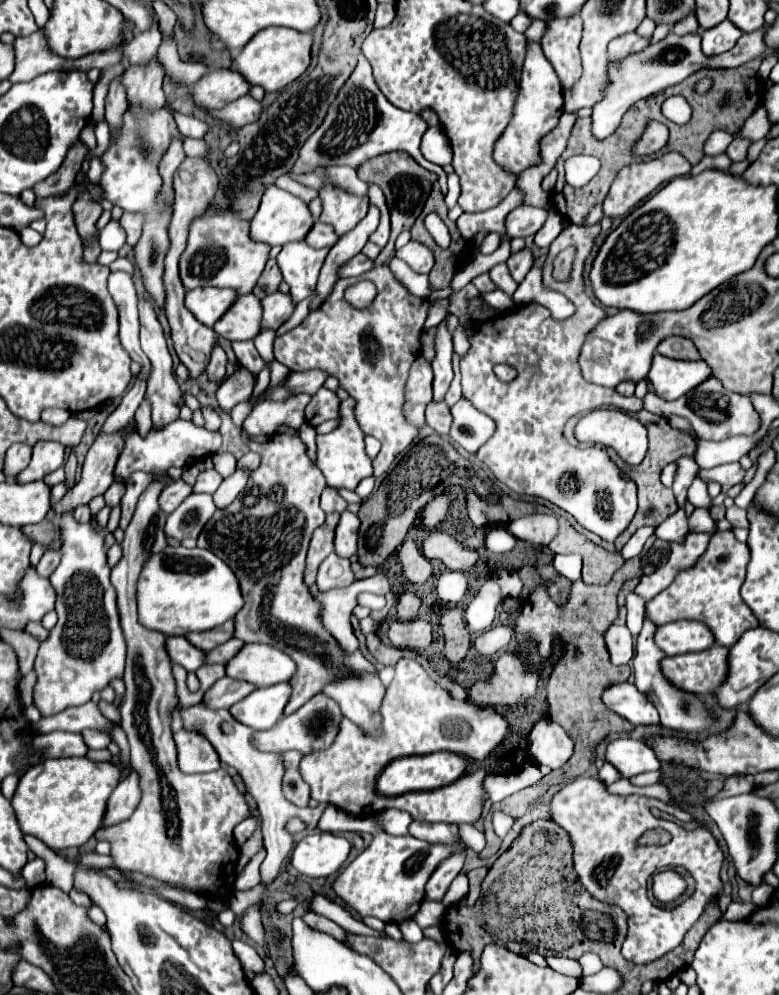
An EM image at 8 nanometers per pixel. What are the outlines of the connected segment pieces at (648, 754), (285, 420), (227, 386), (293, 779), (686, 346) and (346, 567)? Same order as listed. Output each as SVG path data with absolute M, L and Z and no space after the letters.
M616 739L606 749L606 761L610 761L626 779L650 771L660 769L660 761L654 751L636 739Z
M294 395L284 403L258 403L252 413L244 419L242 431L248 435L272 435L277 427L286 425L299 429L306 422L304 410L310 401L310 395Z
M238 365L236 371L230 377L226 377L226 381L220 385L220 389L216 393L220 409L230 411L236 403L248 399L252 395L252 389L254 389L252 373L246 367Z
M284 751L280 755L282 755L282 763L284 763L284 777L282 777L284 797L290 803L294 803L296 807L308 807L310 787L298 771L298 763L300 763L302 755L298 751Z
M684 337L664 339L664 343L660 343L660 347L658 347L658 353L664 357L670 357L670 359L692 359L692 361L700 359L700 353L696 351L694 343Z
M336 553L328 555L318 569L318 589L322 593L328 589L348 587L354 581L356 581L356 577L354 577L354 571L350 567L350 559L344 559Z

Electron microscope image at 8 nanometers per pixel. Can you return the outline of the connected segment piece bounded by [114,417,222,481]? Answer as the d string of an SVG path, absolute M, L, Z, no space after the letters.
M180 417L160 429L152 427L146 437L140 437L136 423L130 423L124 429L124 449L116 461L114 475L126 481L134 471L146 469L146 473L164 473L170 467L184 467L188 463L196 463L206 455L214 455L220 451L220 445L220 433L210 433L204 427L196 427L192 421L184 421Z

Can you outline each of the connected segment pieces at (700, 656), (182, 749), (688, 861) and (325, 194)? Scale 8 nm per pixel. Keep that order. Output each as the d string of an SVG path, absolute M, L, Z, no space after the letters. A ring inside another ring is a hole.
M714 645L700 653L664 657L662 667L676 687L706 695L728 679L728 649Z
M178 731L174 735L178 751L178 767L182 773L210 773L220 769L216 749L196 731Z
M578 777L566 783L552 799L552 819L564 827L574 845L574 869L582 881L582 885L596 897L608 895L608 901L622 907L628 915L628 935L622 945L624 959L632 963L646 963L658 959L662 953L678 947L686 935L686 931L698 921L704 913L706 905L718 899L722 891L720 867L722 867L722 849L714 835L704 829L686 831L676 823L656 819L650 809L652 807L670 807L650 797L630 795L630 797L614 797L606 791L604 783L594 777ZM662 827L672 835L672 841L664 847L638 847L638 837L648 831ZM672 867L684 867L696 879L694 895L676 907L656 907L648 899L648 879L654 875L654 897L660 903L674 903L686 891L686 881L676 871L664 871Z
M334 187L320 189L322 215L318 217L324 223L330 223L338 235L354 229L368 213L368 197L352 197Z

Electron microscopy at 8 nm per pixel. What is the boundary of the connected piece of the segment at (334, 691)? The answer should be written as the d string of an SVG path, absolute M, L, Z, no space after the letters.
M366 675L366 679L342 679L324 689L324 693L336 703L340 703L344 715L356 723L366 735L380 737L382 715L380 705L386 693L386 687L376 675Z

